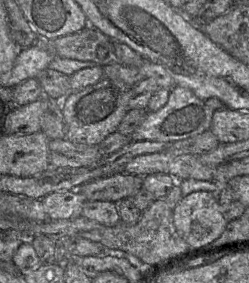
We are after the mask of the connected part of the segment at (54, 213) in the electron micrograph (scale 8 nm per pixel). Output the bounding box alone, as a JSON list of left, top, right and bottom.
[41,190,86,220]

